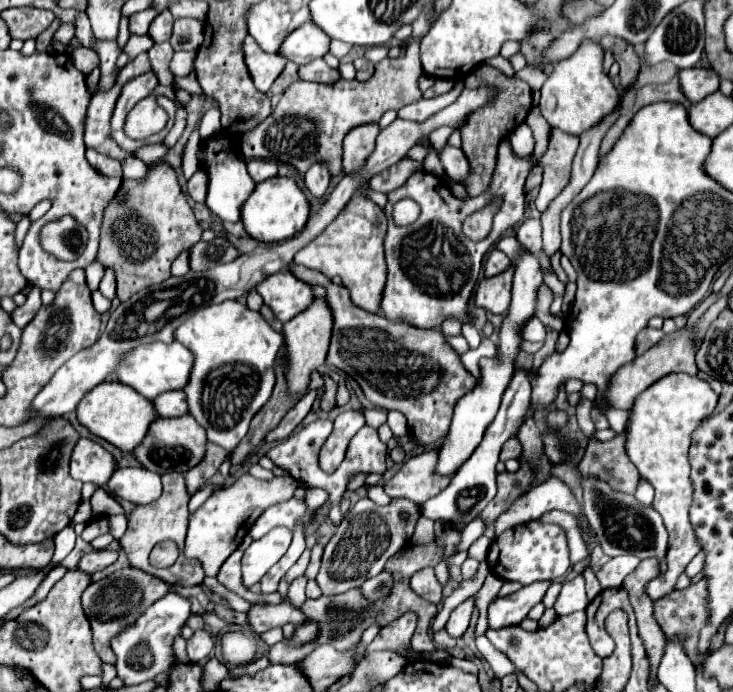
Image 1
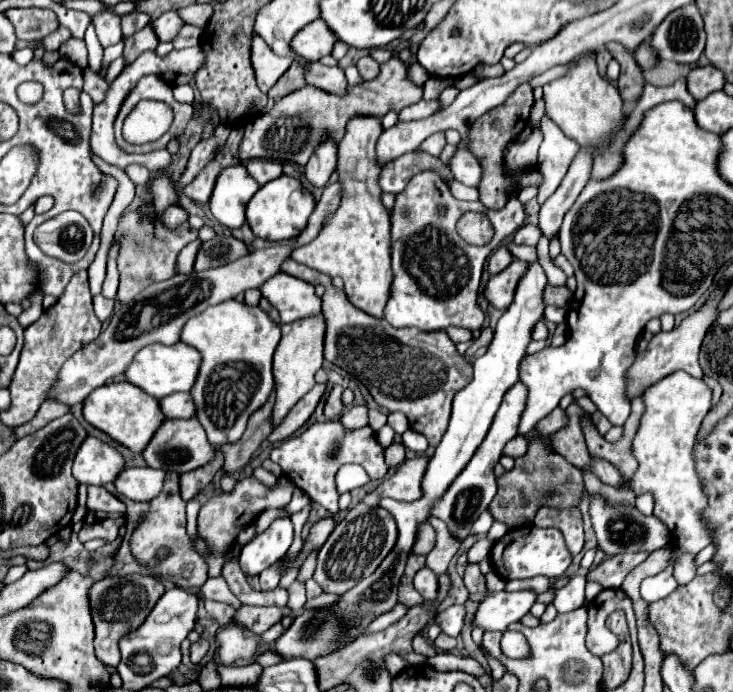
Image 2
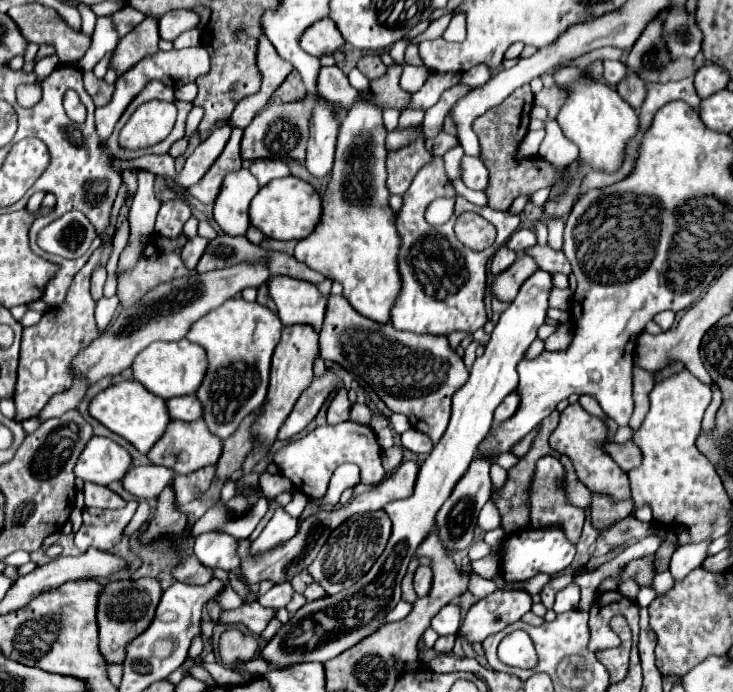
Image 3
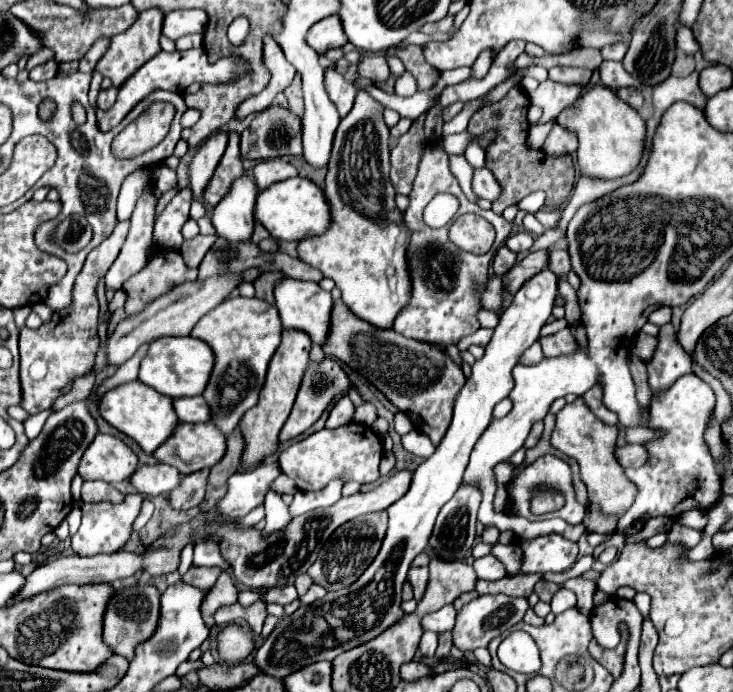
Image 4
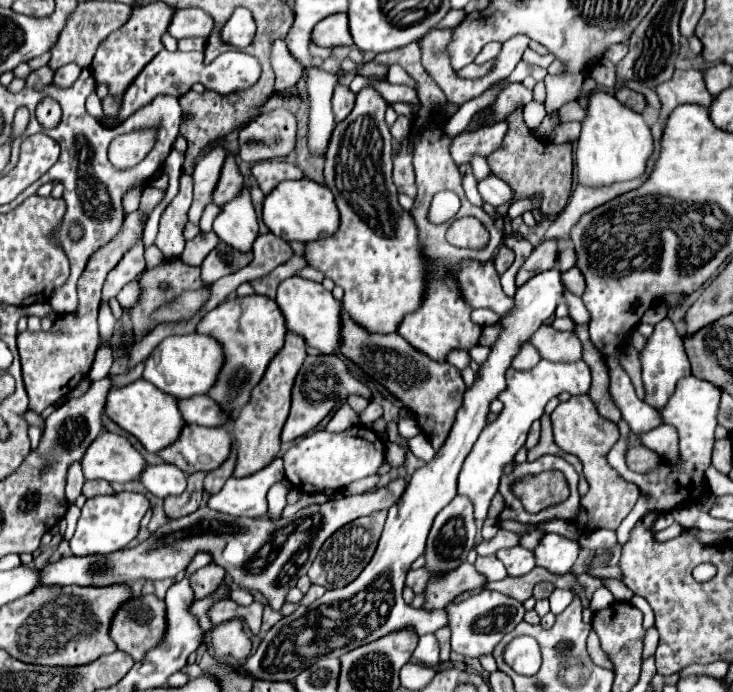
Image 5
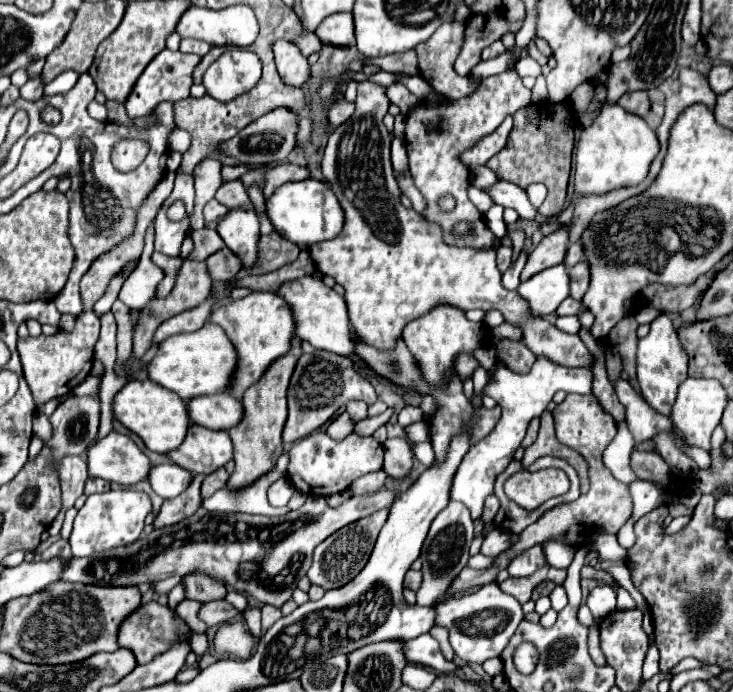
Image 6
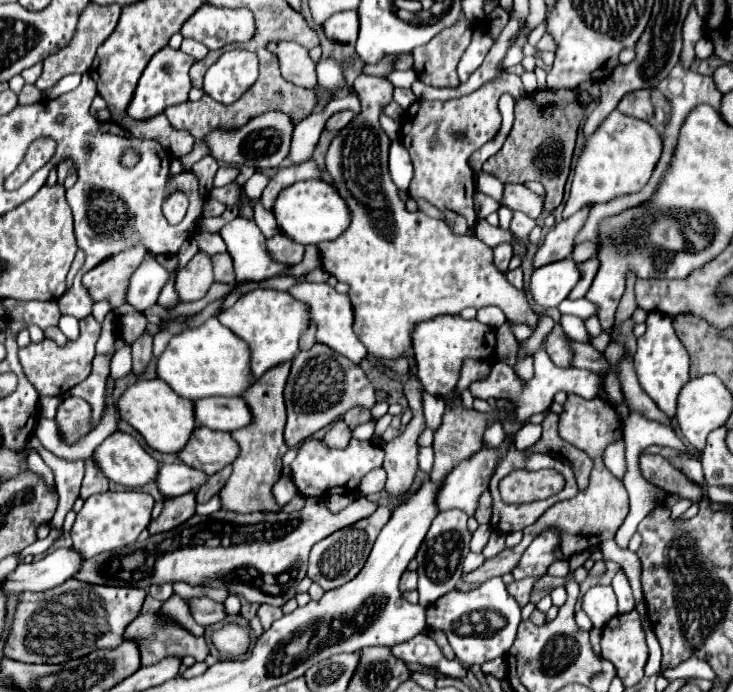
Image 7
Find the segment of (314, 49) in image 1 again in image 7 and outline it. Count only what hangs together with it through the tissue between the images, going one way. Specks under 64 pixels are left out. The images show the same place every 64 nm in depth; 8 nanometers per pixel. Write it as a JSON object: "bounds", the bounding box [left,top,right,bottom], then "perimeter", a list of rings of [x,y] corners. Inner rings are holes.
{"bounds":[324,12,358,44],"perimeter":[[[338,12],[330,16],[324,24],[324,32],[328,38],[342,44],[356,44],[358,38],[358,12]]]}

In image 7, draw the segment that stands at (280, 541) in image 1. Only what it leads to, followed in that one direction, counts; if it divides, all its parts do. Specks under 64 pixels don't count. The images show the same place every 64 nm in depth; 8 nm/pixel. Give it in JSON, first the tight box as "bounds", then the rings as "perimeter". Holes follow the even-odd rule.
{"bounds":[274,478,298,506],"perimeter":[[[280,478],[278,482],[276,482],[276,486],[274,486],[274,498],[276,498],[276,502],[280,502],[280,506],[284,506],[284,504],[288,504],[296,494],[298,494],[298,490],[296,490],[296,486],[292,484],[292,480],[288,480],[288,478]]]}

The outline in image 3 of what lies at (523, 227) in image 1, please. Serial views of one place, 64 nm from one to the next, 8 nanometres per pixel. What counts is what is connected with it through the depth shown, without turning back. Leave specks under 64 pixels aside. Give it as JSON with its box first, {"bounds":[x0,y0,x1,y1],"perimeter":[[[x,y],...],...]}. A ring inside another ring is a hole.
{"bounds":[506,230,537,252],"perimeter":[[[516,230],[510,240],[506,242],[508,248],[515,252],[523,251],[528,246],[533,246],[537,243],[537,237],[532,230]]]}

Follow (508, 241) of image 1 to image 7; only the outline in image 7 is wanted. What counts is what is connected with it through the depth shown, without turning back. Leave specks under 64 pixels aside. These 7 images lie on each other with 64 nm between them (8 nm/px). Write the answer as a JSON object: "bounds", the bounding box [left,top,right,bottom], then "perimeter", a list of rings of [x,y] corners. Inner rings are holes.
{"bounds":[572,242,600,262],"perimeter":[[[582,242],[582,244],[576,244],[576,248],[574,248],[574,252],[572,252],[572,258],[576,260],[576,262],[584,262],[584,260],[590,260],[590,258],[594,258],[596,254],[598,254],[598,248],[600,248],[600,244],[596,242]]]}

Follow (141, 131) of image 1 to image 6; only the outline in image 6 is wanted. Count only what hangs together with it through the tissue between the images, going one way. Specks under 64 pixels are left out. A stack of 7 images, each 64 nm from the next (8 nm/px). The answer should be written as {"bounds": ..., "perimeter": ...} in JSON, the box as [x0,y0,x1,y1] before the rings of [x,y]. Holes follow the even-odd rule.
{"bounds":[112,140,148,170],"perimeter":[[[122,140],[120,144],[116,144],[114,152],[112,152],[112,164],[118,170],[132,170],[136,168],[148,154],[148,144],[144,144],[142,140]]]}

